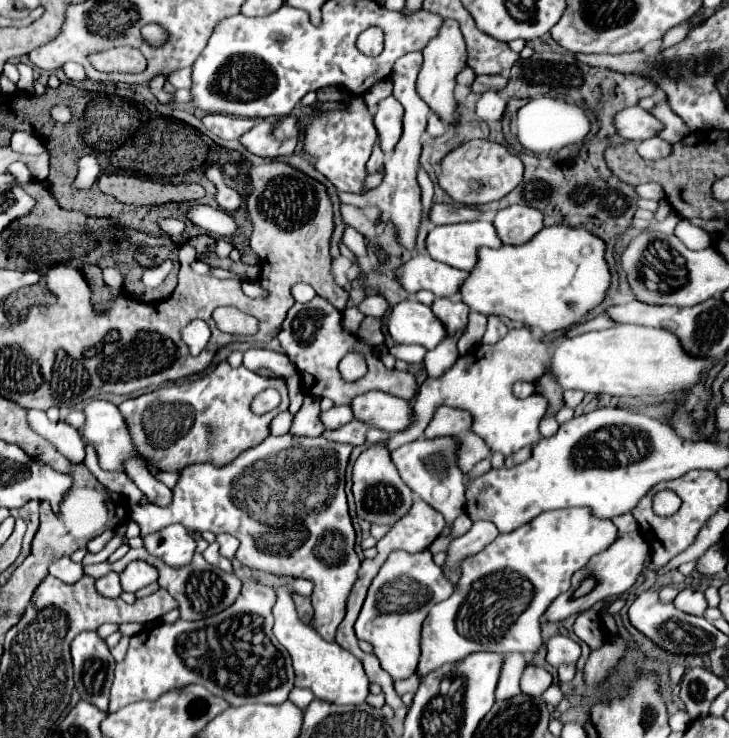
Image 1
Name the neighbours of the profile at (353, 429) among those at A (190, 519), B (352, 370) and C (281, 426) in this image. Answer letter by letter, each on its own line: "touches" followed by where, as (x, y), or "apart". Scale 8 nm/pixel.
A: touches (336, 441)
B: apart
C: apart

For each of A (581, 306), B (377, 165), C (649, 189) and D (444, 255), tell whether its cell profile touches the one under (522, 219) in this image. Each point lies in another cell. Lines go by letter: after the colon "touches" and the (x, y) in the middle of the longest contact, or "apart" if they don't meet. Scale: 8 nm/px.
A: touches (524, 242)
B: apart
C: apart
D: touches (497, 235)

